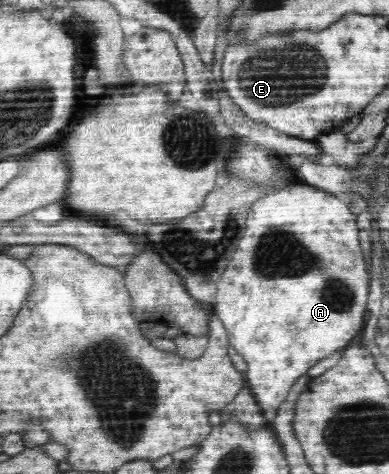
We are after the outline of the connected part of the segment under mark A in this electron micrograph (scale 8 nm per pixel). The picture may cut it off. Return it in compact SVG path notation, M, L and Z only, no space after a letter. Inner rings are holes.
M301 181L295 182L292 186L286 186L282 190L266 193L262 198L254 201L249 208L246 217L247 226L244 236L240 239L238 248L232 255L232 260L222 274L222 278L217 282L216 302L211 307L211 311L216 312L218 318L223 322L228 333L229 344L232 345L238 354L247 362L247 371L244 373L246 386L255 396L255 400L261 408L261 413L268 423L277 418L278 410L284 404L286 396L290 392L293 384L308 372L318 360L330 356L332 352L348 346L352 338L362 330L362 321L366 314L366 301L369 298L369 277L366 271L366 260L358 241L357 216L350 212L346 203L342 203L336 195L326 193L324 190L303 184Z

